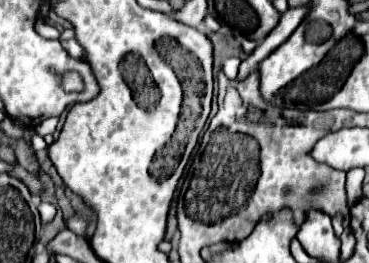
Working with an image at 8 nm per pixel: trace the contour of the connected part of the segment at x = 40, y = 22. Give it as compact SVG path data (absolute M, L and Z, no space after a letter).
M38 18L38 20L36 20L36 32L38 32L42 38L58 38L58 36L60 36L60 32L58 32L52 24L48 24L46 18Z

